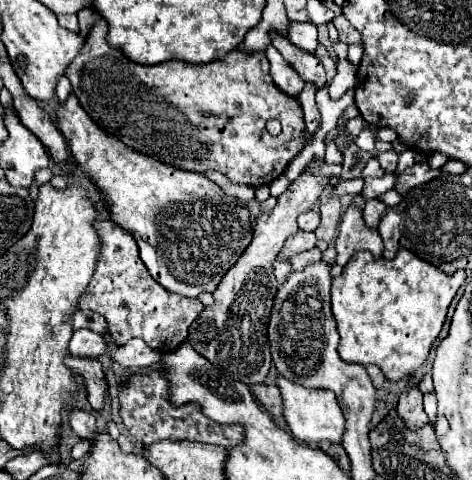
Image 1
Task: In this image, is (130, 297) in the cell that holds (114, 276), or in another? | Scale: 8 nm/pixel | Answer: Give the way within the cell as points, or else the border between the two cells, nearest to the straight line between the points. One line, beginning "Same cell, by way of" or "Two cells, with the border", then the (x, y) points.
Same cell, by way of (124, 286)

